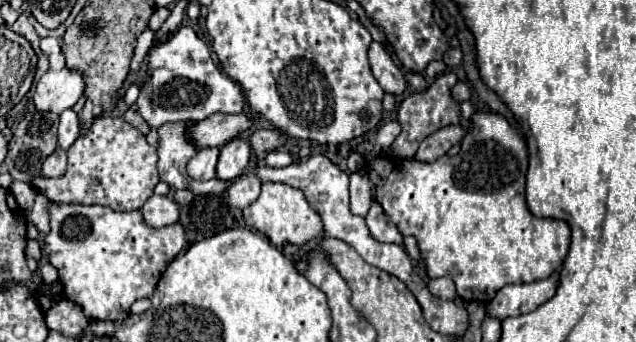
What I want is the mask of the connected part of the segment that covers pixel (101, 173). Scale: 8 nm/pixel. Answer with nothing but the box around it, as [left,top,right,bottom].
[32,116,160,210]

